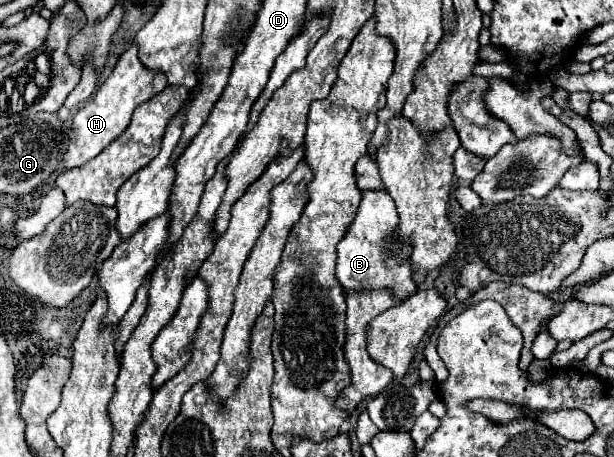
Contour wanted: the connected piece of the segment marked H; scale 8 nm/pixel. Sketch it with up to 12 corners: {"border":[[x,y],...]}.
{"border":[[132,43],[74,115],[66,169],[94,159],[168,87]]}

